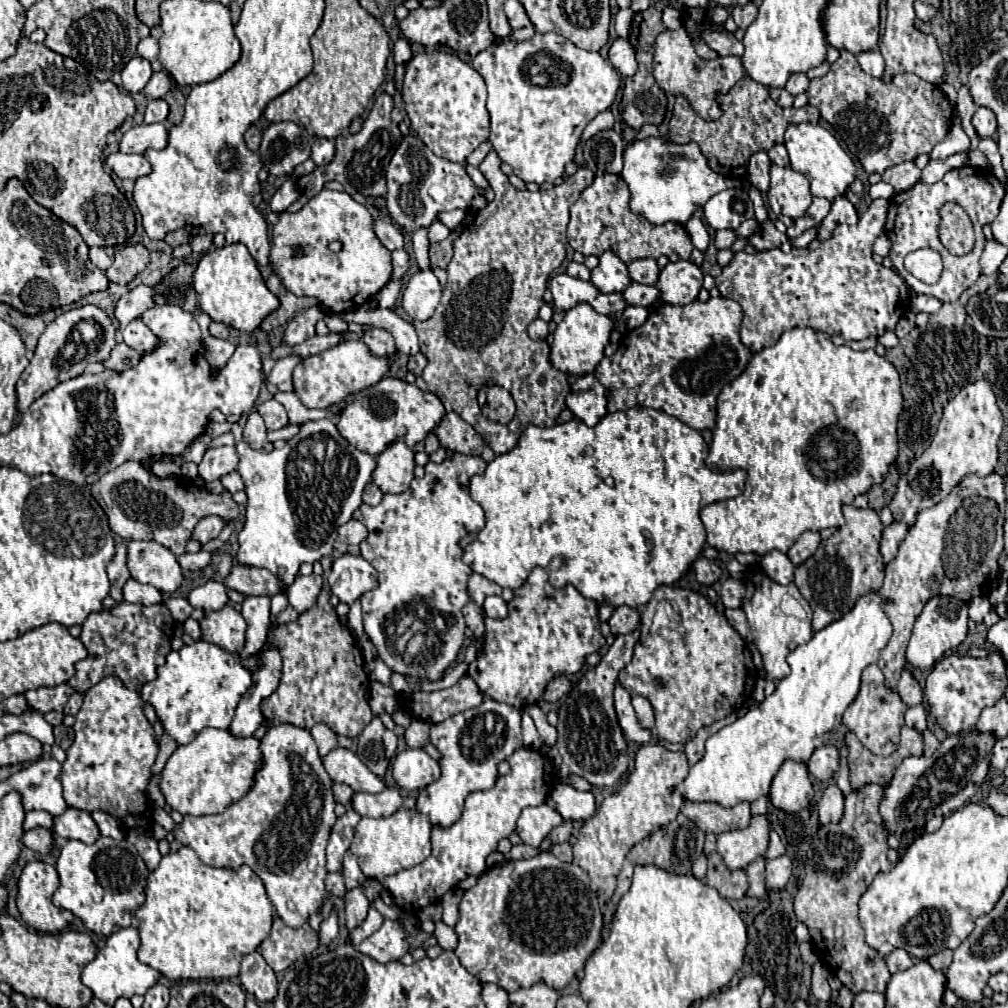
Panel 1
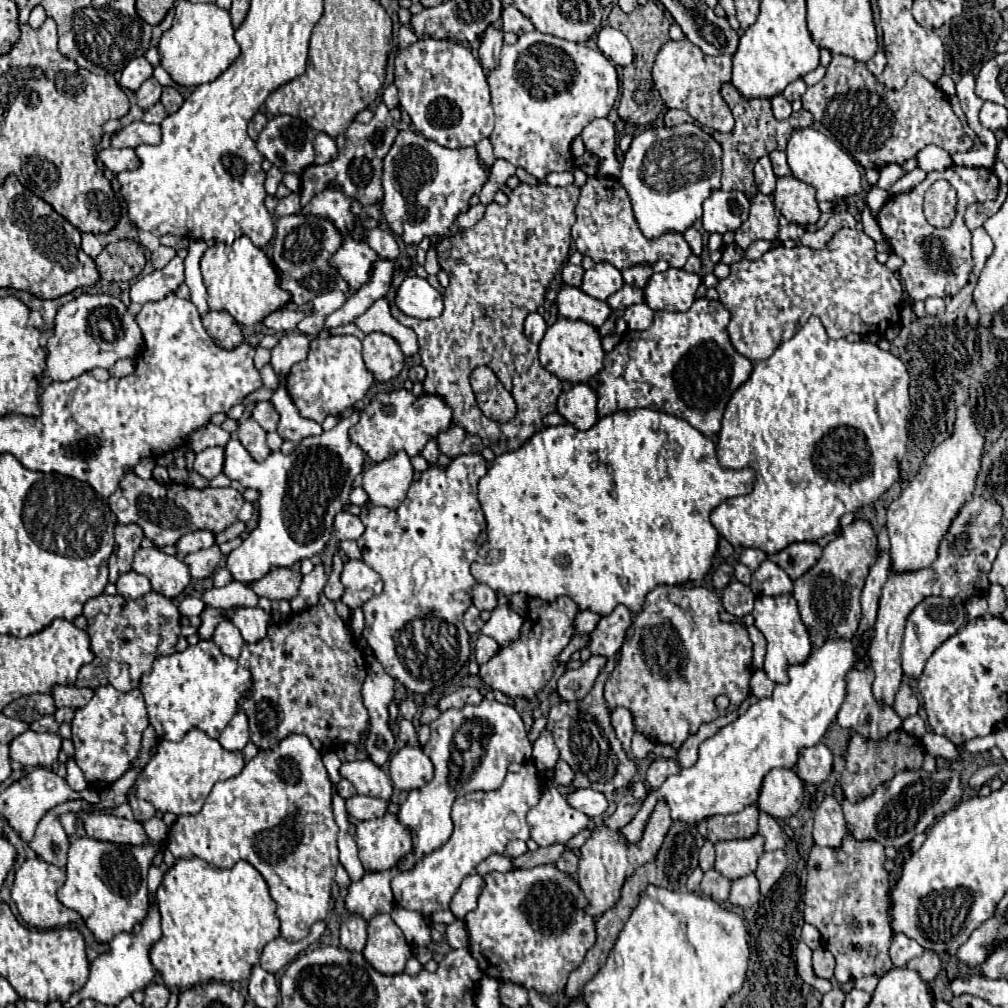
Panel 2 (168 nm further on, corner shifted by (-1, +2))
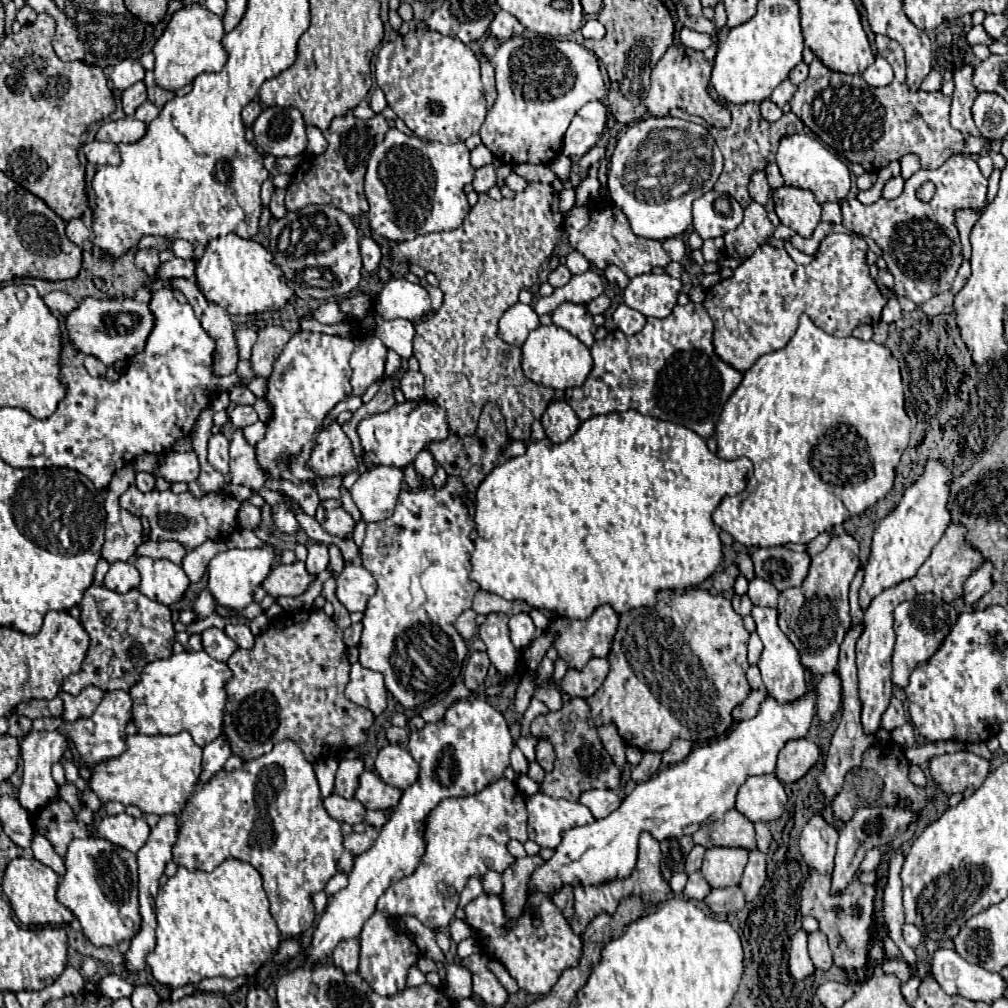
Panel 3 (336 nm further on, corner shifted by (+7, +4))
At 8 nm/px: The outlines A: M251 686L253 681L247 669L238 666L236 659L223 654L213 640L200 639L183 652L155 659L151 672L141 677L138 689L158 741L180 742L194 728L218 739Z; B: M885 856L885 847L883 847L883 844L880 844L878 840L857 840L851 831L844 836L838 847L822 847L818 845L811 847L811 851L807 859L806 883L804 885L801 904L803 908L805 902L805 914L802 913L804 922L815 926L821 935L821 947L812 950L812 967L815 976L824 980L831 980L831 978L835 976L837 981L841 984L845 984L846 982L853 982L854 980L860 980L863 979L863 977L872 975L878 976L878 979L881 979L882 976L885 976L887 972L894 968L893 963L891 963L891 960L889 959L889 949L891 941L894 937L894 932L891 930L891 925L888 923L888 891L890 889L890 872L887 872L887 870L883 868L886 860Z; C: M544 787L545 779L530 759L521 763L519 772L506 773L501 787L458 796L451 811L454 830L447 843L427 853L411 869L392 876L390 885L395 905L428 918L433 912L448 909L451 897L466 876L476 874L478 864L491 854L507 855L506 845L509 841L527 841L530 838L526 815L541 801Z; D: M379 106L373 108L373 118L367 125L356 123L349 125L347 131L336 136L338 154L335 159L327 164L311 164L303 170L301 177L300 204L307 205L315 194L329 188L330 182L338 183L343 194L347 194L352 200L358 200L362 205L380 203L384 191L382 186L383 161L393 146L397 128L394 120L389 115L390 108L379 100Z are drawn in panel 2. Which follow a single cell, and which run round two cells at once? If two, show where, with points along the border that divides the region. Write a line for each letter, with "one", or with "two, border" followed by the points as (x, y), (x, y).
A: one
B: two, border (821, 946), (834, 958), (834, 975)
C: one
D: one

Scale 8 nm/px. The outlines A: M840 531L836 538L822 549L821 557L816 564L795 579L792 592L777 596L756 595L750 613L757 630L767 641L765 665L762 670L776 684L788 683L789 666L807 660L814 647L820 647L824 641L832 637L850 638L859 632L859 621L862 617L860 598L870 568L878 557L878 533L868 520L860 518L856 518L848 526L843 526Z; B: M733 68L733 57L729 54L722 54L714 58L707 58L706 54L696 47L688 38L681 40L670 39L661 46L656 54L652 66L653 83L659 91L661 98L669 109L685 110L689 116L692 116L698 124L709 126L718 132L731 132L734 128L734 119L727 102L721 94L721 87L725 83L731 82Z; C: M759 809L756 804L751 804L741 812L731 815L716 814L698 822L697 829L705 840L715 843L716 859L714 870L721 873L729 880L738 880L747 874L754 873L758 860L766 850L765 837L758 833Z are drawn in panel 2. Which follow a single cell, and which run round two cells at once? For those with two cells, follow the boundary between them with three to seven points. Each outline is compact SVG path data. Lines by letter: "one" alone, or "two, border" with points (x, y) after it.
A: two, border (792, 592), (798, 606), (800, 619), (804, 623), (813, 647)
B: one
C: two, border (757, 833), (747, 837), (722, 839), (715, 843)

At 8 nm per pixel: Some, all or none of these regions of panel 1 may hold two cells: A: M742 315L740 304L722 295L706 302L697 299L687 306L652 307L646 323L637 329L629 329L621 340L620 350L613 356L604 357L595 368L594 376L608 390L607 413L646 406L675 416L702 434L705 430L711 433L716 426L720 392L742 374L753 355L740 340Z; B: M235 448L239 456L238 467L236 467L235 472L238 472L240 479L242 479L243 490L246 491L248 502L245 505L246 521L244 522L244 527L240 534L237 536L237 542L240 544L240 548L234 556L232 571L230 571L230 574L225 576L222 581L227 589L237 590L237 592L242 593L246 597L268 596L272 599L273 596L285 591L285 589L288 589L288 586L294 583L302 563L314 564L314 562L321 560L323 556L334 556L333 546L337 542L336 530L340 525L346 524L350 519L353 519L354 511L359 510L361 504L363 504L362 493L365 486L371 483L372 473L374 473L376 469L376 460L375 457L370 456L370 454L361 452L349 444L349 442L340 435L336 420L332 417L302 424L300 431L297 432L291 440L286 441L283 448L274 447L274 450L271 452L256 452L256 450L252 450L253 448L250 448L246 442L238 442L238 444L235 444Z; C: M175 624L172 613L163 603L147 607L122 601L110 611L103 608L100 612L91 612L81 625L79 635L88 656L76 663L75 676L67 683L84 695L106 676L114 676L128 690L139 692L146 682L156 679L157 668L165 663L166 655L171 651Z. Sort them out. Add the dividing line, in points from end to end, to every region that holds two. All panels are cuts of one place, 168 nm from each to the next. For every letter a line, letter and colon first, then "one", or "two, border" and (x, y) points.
A: one
B: two, border (234, 562), (268, 569), (283, 583), (285, 588)
C: one

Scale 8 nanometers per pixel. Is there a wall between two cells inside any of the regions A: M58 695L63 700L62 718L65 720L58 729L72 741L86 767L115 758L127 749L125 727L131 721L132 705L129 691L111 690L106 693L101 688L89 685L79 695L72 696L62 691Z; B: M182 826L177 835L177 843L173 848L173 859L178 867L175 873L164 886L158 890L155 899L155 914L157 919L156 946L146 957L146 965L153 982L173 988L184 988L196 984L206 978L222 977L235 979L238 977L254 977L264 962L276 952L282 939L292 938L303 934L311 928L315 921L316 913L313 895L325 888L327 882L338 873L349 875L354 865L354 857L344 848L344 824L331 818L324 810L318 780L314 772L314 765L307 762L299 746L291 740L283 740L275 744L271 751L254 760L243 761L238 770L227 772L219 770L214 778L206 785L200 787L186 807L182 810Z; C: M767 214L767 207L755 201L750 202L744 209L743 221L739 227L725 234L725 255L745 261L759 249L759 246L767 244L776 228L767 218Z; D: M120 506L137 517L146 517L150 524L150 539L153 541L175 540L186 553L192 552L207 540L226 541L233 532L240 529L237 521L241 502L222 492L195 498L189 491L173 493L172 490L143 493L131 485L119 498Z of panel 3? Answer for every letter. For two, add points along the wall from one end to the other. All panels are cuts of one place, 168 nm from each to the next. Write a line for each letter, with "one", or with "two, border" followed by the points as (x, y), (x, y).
A: two, border (105, 692), (96, 708), (88, 717), (80, 718), (74, 722), (64, 722)
B: two, border (178, 867), (210, 871), (227, 858), (250, 863), (261, 877), (269, 913), (282, 938)
C: one
D: one

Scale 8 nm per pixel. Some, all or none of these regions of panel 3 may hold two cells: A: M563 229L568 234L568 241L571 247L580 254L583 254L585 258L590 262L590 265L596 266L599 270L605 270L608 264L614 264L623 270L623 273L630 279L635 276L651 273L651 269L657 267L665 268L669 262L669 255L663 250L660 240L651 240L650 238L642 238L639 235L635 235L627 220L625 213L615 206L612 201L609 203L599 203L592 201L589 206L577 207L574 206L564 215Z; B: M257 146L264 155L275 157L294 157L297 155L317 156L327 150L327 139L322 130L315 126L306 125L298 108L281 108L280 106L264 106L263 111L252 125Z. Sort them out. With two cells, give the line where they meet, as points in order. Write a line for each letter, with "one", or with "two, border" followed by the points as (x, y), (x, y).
A: one
B: two, border (306, 125), (305, 134), (307, 142), (304, 153)

